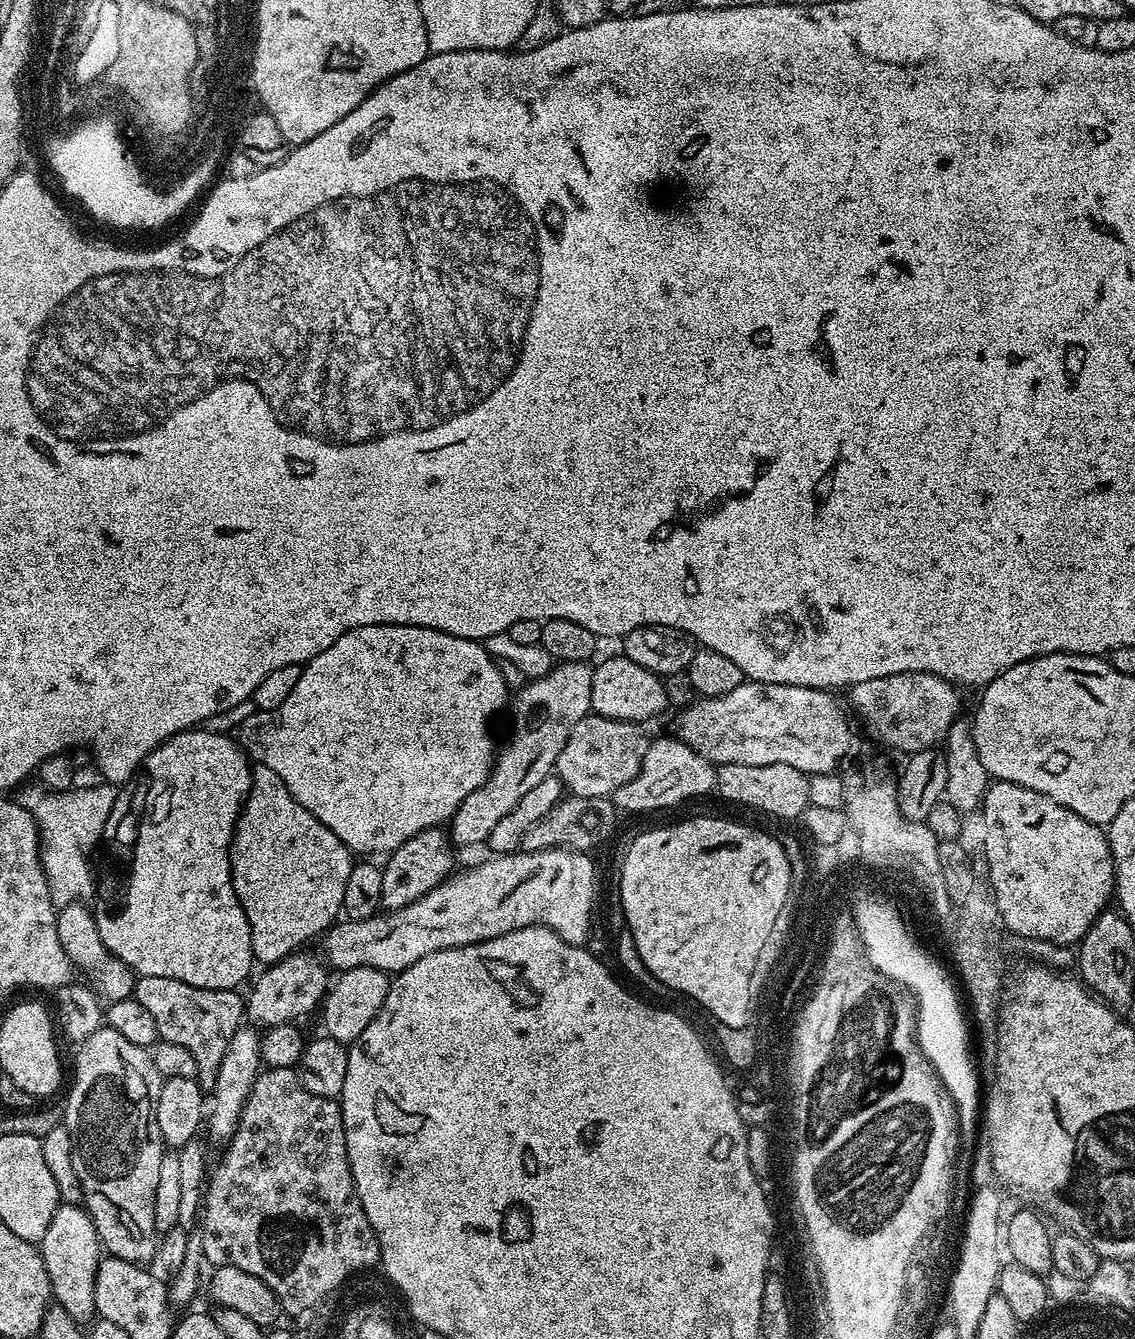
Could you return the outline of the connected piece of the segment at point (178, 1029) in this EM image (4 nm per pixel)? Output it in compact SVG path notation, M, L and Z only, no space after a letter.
M183 985L180 992L164 992L160 996L160 1008L150 1007L150 1014L158 1026L160 1040L174 1046L186 1046L196 1059L196 1074L201 1088L212 1090L216 1085L218 1068L222 1066L222 1054L230 1046L230 1038L242 1026L242 996L239 991L210 990L198 986Z

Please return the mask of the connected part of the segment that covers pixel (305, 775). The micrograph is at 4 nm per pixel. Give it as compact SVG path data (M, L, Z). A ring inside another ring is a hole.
M417 624L362 626L342 634L342 638L334 642L334 646L326 646L322 654L318 654L303 665L298 686L290 690L290 698L286 698L282 706L265 712L252 710L252 713L240 724L238 743L257 765L274 770L274 774L282 778L292 797L303 808L310 810L310 814L314 814L318 822L334 830L334 834L338 834L338 838L354 854L360 852L389 854L396 848L400 848L402 842L414 838L419 832L425 832L427 828L447 825L467 795L488 781L494 765L492 732L488 729L488 723L491 722L495 712L505 711L510 700L508 684L504 681L500 669L502 669L501 665L493 659L479 640L458 638L440 632L436 628L423 628Z

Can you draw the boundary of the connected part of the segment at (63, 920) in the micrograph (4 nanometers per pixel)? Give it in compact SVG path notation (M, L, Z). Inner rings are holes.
M72 901L57 911L56 925L62 948L73 965L88 974L91 987L101 999L109 1003L129 999L133 995L132 988L135 989L136 986L135 975L127 964L108 951L98 934L96 917L87 908L89 907L83 901Z

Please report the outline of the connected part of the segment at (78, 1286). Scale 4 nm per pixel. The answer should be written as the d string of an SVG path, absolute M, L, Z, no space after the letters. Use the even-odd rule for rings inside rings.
M61 1203L46 1234L38 1241L38 1247L48 1271L55 1303L62 1305L66 1314L73 1316L77 1322L91 1321L96 1310L94 1282L102 1259L100 1235L96 1233L92 1216L79 1203Z

